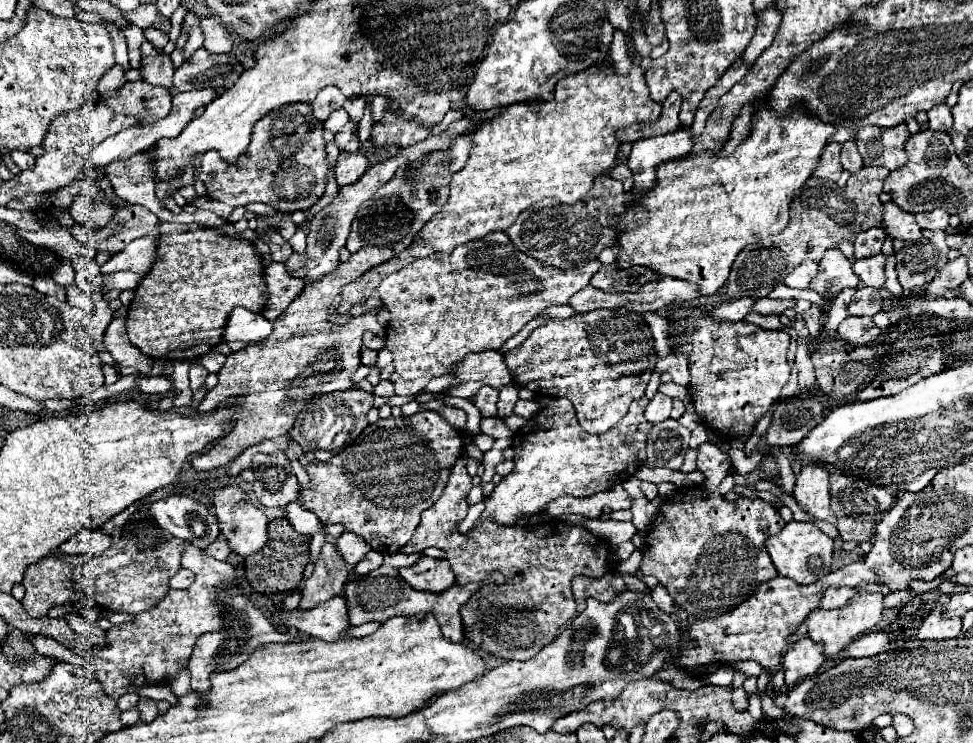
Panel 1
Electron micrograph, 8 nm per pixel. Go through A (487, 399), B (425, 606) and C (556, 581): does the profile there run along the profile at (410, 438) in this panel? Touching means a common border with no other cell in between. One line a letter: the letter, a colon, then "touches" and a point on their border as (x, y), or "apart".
A: apart
B: touches (390, 553)
C: touches (433, 502)

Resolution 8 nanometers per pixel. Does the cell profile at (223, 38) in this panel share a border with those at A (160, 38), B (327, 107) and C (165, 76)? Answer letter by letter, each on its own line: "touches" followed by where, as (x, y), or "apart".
A: apart
B: apart
C: apart

